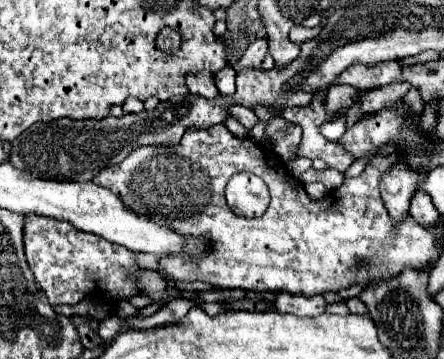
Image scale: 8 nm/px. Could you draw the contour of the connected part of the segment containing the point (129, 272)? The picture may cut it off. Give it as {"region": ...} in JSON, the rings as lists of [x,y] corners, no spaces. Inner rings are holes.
{"region":[[[27,214],[25,256],[51,306],[77,304],[79,300],[95,294],[101,294],[101,298],[131,298],[137,294],[135,272],[139,266],[135,262],[135,254],[123,246],[109,244],[101,236],[81,232],[67,222]]]}

